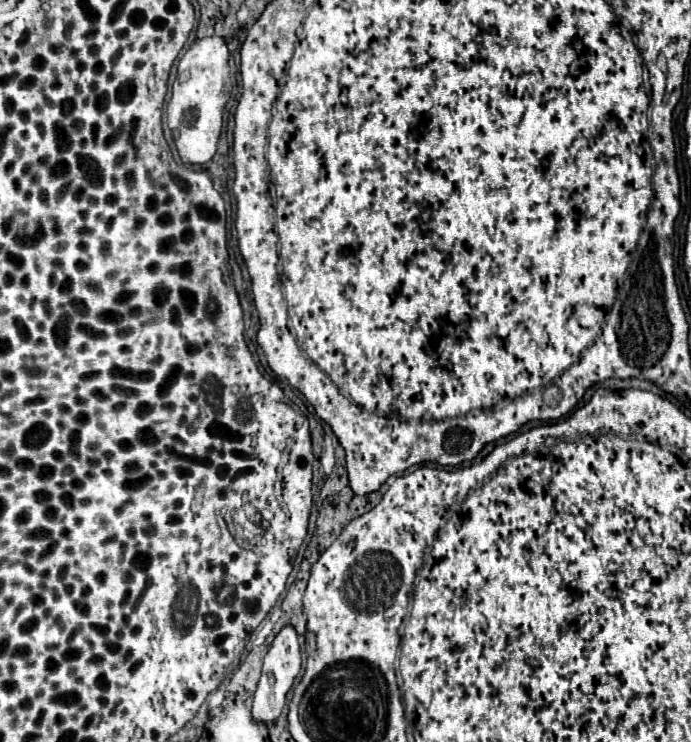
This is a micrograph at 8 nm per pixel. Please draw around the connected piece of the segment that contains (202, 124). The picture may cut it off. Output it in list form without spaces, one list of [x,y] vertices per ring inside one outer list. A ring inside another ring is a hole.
[[[208,36],[196,40],[178,62],[178,76],[172,84],[172,96],[166,108],[166,116],[180,160],[184,164],[204,164],[216,152],[216,144],[222,130],[224,106],[232,88],[229,58],[230,52],[224,38]]]

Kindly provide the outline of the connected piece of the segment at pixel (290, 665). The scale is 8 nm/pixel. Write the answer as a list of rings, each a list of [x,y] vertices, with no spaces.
[[[286,626],[280,630],[280,634],[274,638],[262,666],[262,678],[258,682],[258,688],[254,692],[254,702],[252,702],[252,718],[256,722],[262,722],[266,726],[276,726],[278,716],[282,714],[286,706],[286,694],[292,688],[296,676],[300,672],[300,644],[296,630]]]

